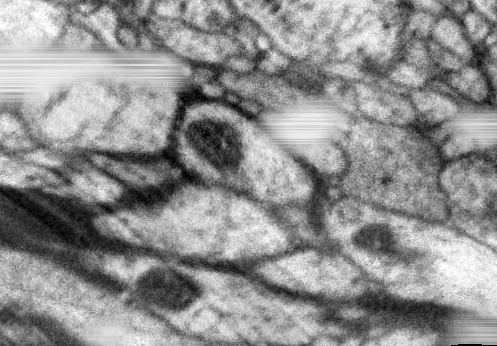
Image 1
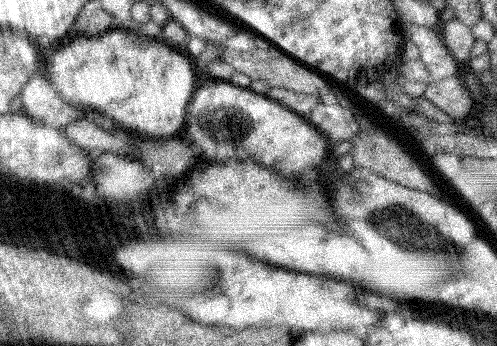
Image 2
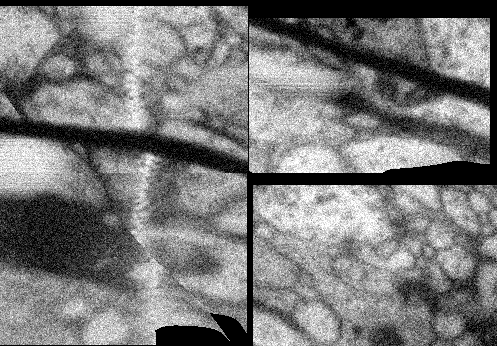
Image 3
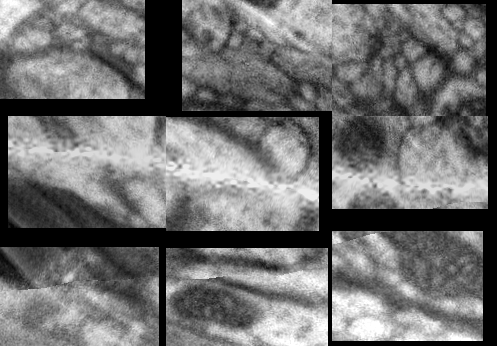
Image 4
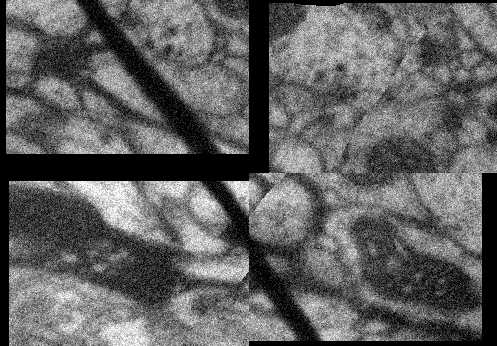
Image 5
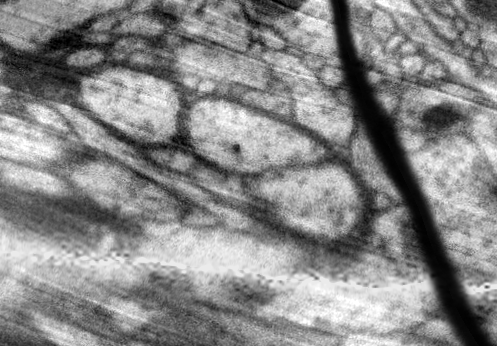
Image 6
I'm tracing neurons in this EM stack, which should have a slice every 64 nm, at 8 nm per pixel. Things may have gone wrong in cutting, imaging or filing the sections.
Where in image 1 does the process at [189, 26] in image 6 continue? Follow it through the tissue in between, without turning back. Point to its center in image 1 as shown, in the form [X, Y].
[202, 0]

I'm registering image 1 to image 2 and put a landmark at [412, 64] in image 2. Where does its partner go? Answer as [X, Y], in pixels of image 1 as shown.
[426, 52]

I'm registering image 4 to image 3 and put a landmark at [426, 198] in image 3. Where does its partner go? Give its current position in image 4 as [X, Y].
[402, 9]

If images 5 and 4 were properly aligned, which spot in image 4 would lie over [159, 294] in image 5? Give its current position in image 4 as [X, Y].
[151, 292]

